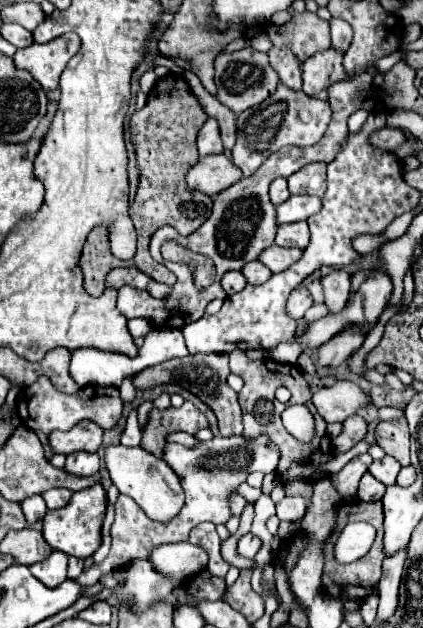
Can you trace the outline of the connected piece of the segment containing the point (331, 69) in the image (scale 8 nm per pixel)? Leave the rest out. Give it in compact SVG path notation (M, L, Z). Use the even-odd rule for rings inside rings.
M334 46L326 48L326 52L318 52L310 56L302 64L302 78L304 78L302 90L308 96L316 96L320 90L326 90L330 84L340 82L346 76L342 60L344 60L344 52L336 50Z

